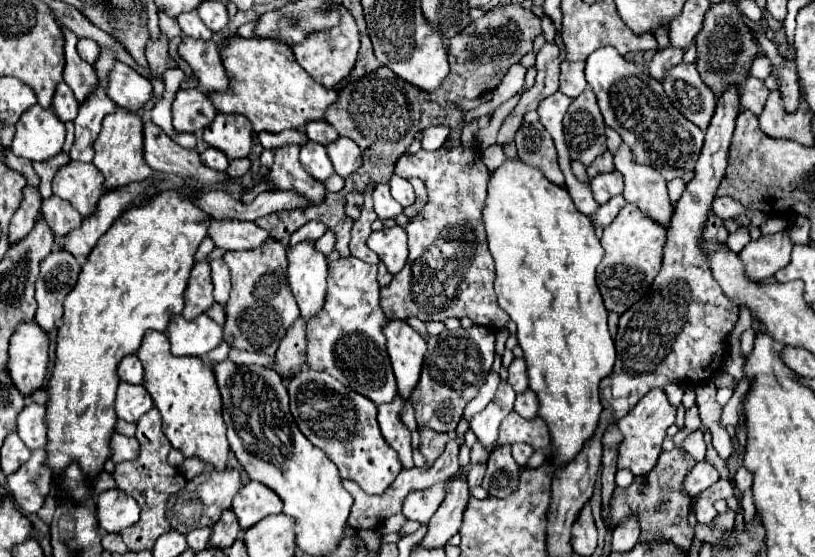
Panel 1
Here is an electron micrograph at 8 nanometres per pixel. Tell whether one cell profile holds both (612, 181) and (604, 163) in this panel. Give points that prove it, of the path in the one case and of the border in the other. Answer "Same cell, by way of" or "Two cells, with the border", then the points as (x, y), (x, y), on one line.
Two cells, with the border (590, 179), (595, 178), (595, 176), (598, 176), (599, 174), (612, 172), (615, 169)

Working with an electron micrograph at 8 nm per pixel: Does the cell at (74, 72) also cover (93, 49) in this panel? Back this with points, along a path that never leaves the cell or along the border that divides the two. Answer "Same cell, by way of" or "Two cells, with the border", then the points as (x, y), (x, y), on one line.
Two cells, with the border (80, 39), (77, 44), (77, 52), (79, 53), (79, 56), (85, 62), (94, 65)

